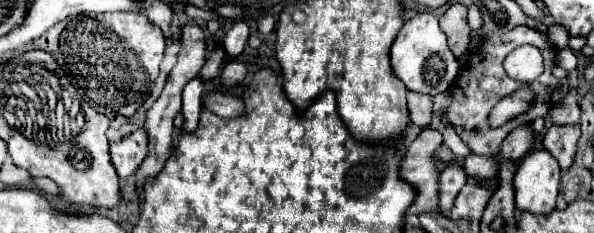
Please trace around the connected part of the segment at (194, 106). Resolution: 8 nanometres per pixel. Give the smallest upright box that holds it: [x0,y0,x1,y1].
[181,79,205,133]

